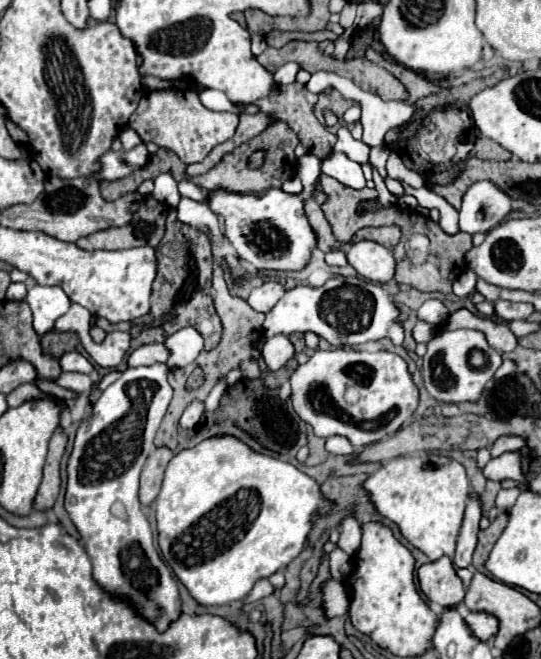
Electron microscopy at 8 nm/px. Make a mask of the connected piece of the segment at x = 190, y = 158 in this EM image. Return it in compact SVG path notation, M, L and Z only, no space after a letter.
M149 91L141 97L137 111L129 119L129 127L135 129L145 143L153 141L159 147L167 147L179 155L183 163L203 161L205 155L219 143L233 137L239 125L239 115L217 113L199 101L195 91Z

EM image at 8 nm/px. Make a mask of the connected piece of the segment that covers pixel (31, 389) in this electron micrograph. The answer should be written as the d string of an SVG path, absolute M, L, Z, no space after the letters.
M25 383L25 385L19 385L15 391L11 391L11 393L7 395L7 405L9 405L9 407L15 407L15 405L27 401L27 399L37 399L37 397L43 397L43 395L45 395L45 393L39 391L33 383Z

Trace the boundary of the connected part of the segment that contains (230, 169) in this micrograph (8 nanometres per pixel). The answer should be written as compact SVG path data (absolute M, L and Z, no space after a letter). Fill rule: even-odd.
M277 121L273 125L269 125L261 135L257 135L255 139L239 145L233 153L227 153L215 167L211 167L205 175L199 177L191 177L191 181L199 187L205 187L207 191L215 189L215 187L223 187L229 191L239 191L239 193L261 193L265 189L271 187L281 187L287 179L291 179L295 175L295 147L297 147L299 139L295 137L293 129L285 123L285 121ZM255 149L265 149L267 157L261 169L249 169L247 167L247 157L251 155L251 151Z

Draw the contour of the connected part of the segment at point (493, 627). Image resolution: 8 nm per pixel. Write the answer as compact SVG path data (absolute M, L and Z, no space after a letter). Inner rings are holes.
M467 611L465 617L467 625L471 625L471 633L475 633L475 637L479 637L479 641L487 643L495 637L495 633L499 631L499 621L495 621L495 615L491 613L471 613Z

